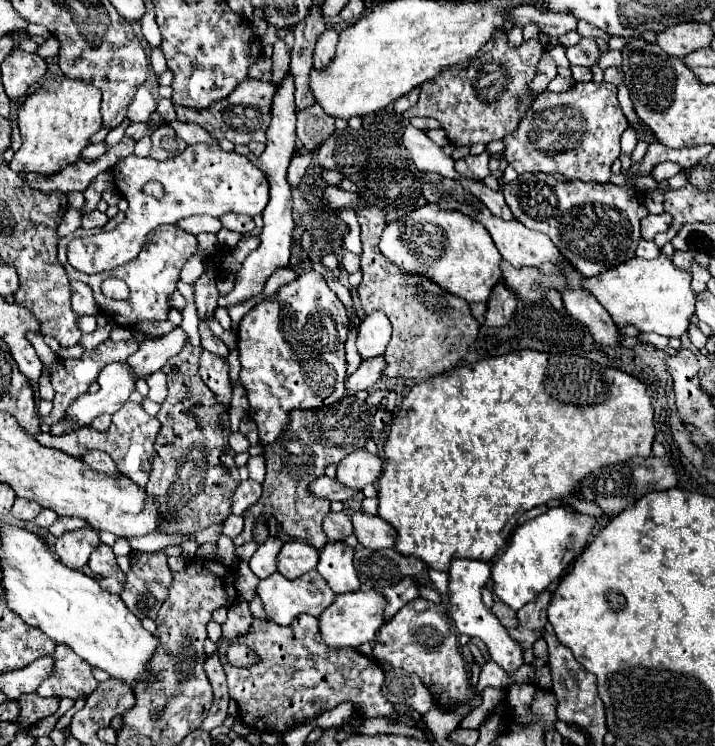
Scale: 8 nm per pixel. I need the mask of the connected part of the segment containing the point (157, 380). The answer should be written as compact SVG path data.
M158 370L158 372L154 372L154 376L152 376L152 380L148 380L148 386L150 386L150 392L148 392L148 398L152 400L152 402L162 402L164 398L166 398L166 374L162 372L162 370Z

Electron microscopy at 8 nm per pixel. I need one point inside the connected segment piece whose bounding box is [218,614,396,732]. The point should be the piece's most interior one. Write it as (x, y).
(298, 677)

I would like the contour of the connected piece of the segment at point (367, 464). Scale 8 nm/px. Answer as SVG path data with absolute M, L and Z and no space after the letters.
M364 450L350 452L340 464L336 472L336 480L354 490L362 490L366 484L374 484L382 474L382 460L378 454L370 454Z

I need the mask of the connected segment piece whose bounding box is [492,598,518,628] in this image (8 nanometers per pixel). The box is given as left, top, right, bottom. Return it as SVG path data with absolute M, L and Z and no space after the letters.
M494 598L492 610L494 610L494 616L502 622L502 626L506 626L506 628L516 628L518 626L514 610L510 610L510 606L502 606L502 602L498 602L498 598Z

